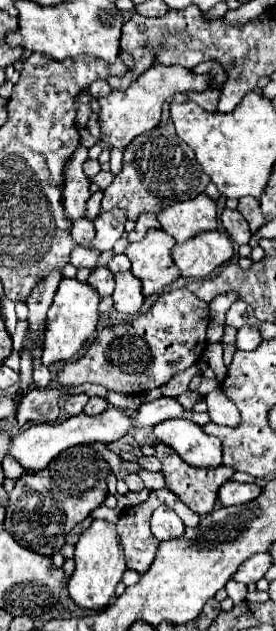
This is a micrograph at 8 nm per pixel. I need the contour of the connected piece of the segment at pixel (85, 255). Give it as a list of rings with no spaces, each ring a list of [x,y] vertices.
[[[75,247],[71,253],[71,265],[75,265],[77,269],[85,267],[85,269],[95,269],[97,261],[99,261],[101,253],[95,253],[93,249],[83,249],[83,247]]]

